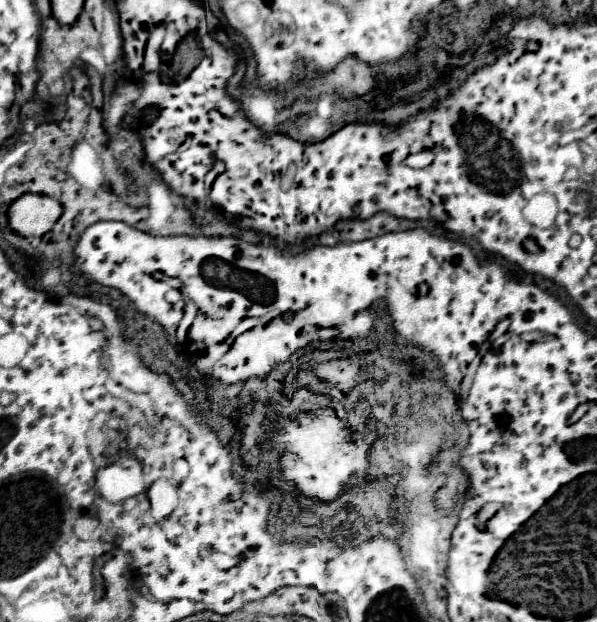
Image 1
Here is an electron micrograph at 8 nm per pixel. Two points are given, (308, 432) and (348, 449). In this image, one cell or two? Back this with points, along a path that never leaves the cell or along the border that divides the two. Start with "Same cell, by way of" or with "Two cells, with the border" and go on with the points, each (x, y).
Same cell, by way of (347, 449)

